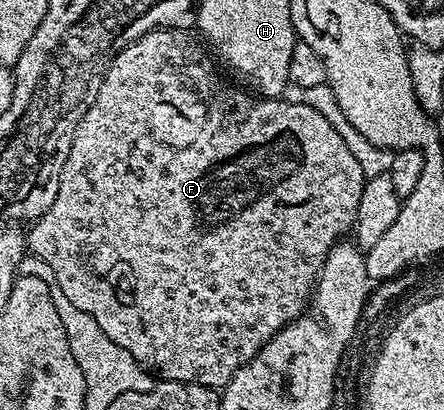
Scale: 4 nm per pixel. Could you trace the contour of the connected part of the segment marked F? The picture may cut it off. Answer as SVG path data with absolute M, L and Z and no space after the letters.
M159 27L157 31L144 33L139 39L129 43L110 62L104 81L100 85L100 93L96 93L96 101L92 101L88 113L84 113L80 125L74 131L72 145L68 149L68 157L64 161L64 169L60 173L60 189L56 189L56 201L52 201L48 210L40 218L29 224L26 231L26 246L29 254L35 255L37 259L43 259L48 265L48 269L52 269L54 274L53 286L62 291L64 297L68 297L68 301L72 301L72 305L76 305L76 309L84 309L84 313L88 313L92 317L92 321L96 321L96 325L100 325L100 329L104 329L104 333L108 333L108 337L112 337L112 341L116 341L116 345L120 345L120 349L132 353L134 360L142 364L145 370L153 373L162 381L195 383L196 385L222 389L245 363L252 361L252 357L256 357L256 353L260 353L260 349L264 349L264 345L268 345L268 341L272 341L272 337L277 331L287 327L292 320L299 319L302 312L310 306L310 296L314 293L314 285L318 281L318 275L322 272L322 266L328 257L328 253L345 236L342 234L345 231L347 234L353 228L356 209L360 209L360 195L367 178L361 172L360 162L356 161L351 150L345 145L344 138L340 137L336 129L328 123L327 118L321 116L320 112L308 105L290 105L288 101L281 97L259 97L249 90L246 90L246 92L241 91L238 87L233 87L214 68L215 60L208 54L207 48L197 38L194 40L188 32L189 30L186 29Z

